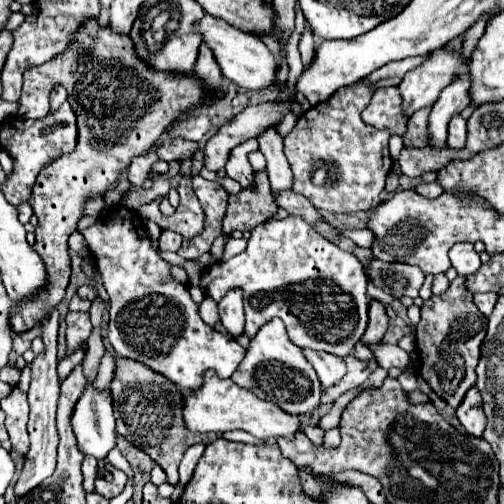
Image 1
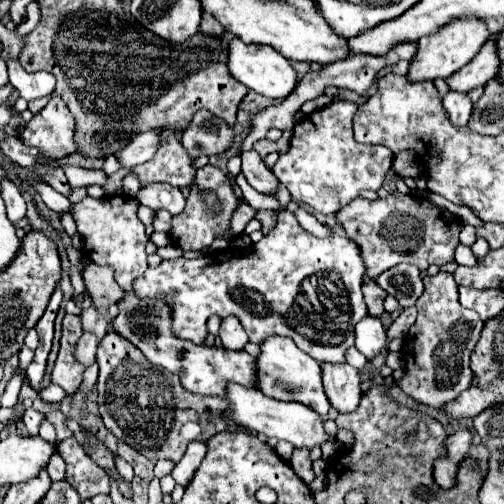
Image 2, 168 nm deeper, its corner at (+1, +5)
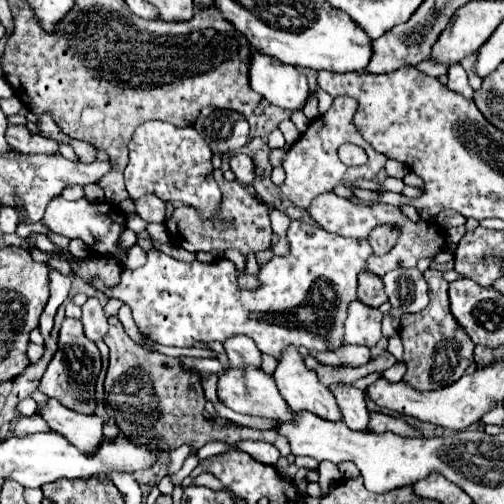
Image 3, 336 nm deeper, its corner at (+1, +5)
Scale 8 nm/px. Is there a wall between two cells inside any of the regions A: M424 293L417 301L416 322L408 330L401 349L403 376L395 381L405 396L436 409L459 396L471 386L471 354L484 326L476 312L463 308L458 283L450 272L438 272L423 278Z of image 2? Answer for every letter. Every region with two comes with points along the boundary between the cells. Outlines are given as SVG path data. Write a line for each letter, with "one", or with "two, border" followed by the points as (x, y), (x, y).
A: one

